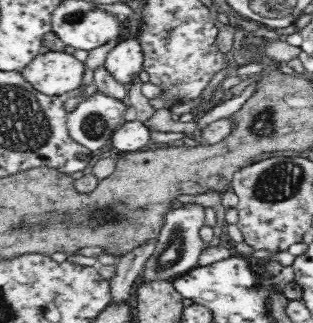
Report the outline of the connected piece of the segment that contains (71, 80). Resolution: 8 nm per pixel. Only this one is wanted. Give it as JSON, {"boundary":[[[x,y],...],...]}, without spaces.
{"boundary":[[[52,52],[38,54],[20,70],[23,78],[35,90],[49,96],[60,96],[77,88],[82,82],[85,63],[72,54]]]}

